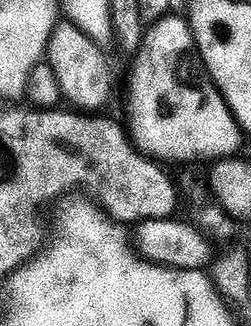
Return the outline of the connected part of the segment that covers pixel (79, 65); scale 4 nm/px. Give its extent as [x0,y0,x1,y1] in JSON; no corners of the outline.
[47,21,113,113]

